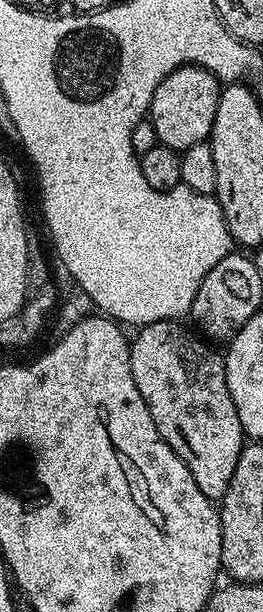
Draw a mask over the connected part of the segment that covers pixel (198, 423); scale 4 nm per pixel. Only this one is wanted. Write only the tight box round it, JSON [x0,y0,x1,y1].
[130,320,244,502]

